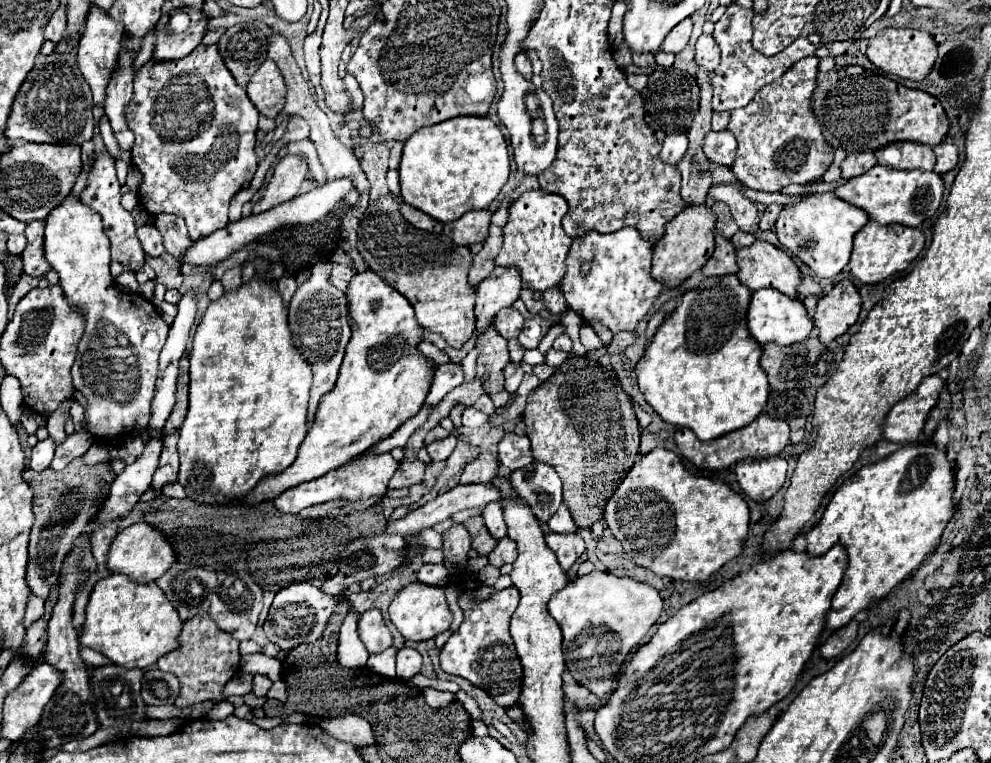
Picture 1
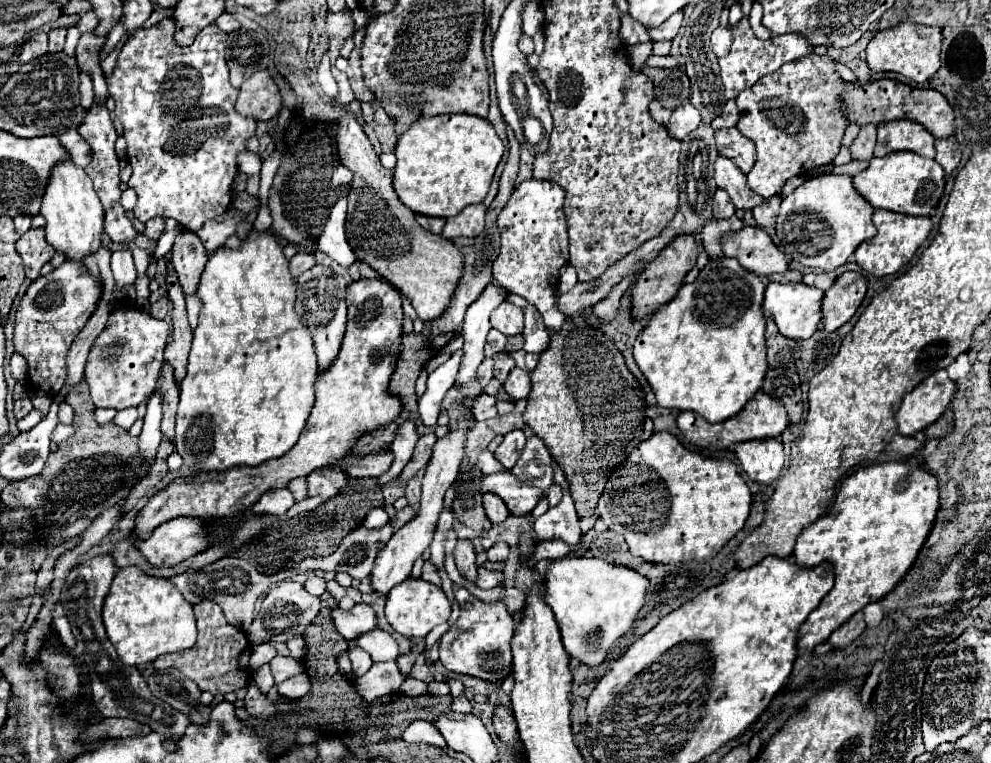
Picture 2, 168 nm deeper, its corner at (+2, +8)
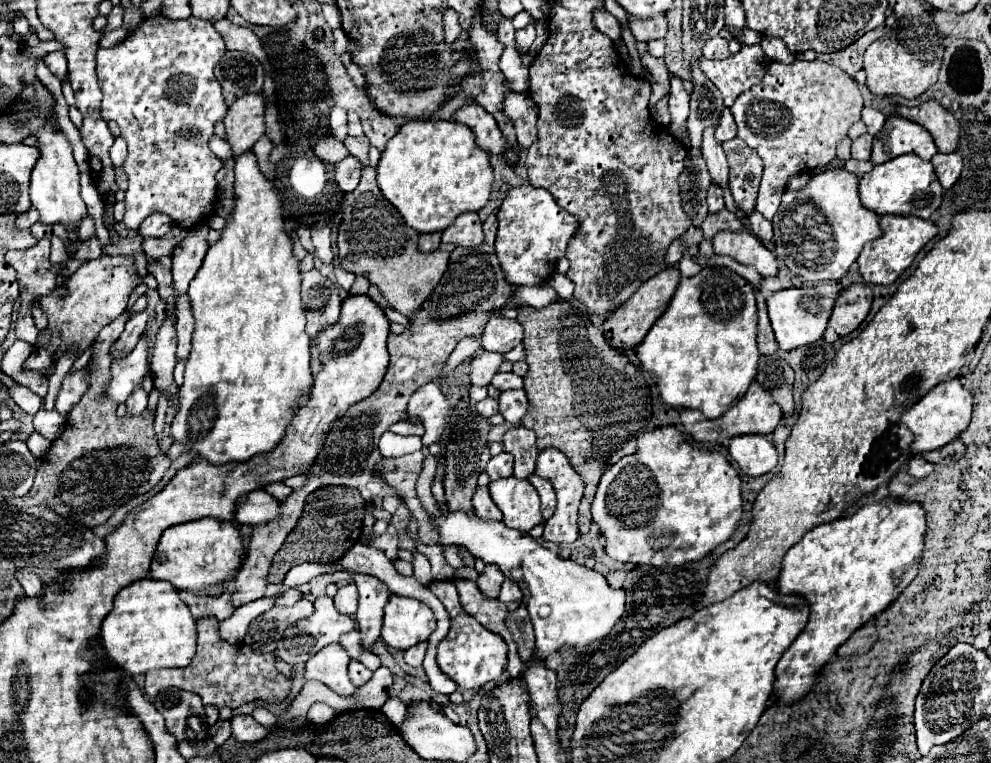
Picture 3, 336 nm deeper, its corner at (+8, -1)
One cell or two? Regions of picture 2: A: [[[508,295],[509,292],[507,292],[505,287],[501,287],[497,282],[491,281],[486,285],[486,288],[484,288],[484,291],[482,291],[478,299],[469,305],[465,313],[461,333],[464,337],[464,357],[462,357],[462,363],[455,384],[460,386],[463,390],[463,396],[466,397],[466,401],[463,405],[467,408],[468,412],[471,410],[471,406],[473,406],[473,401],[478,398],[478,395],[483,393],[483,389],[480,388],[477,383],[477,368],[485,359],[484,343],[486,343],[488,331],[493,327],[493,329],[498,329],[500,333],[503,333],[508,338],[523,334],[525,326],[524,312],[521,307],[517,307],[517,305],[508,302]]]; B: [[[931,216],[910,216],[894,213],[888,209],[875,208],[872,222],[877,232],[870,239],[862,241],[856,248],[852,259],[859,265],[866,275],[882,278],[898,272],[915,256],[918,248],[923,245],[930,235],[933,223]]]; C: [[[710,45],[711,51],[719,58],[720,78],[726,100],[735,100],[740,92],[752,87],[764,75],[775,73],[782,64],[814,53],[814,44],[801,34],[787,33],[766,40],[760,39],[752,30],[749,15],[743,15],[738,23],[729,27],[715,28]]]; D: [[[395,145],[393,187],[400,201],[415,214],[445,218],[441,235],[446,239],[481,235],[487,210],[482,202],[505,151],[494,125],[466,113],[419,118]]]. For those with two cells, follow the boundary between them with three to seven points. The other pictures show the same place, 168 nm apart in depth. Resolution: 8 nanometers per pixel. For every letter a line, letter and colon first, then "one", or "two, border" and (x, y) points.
A: two, border (506, 300), (490, 314), (489, 322), (491, 327)
B: one
C: two, border (729, 27), (731, 44), (729, 50), (719, 58)
D: two, border (481, 203), (468, 204), (456, 214), (445, 218)

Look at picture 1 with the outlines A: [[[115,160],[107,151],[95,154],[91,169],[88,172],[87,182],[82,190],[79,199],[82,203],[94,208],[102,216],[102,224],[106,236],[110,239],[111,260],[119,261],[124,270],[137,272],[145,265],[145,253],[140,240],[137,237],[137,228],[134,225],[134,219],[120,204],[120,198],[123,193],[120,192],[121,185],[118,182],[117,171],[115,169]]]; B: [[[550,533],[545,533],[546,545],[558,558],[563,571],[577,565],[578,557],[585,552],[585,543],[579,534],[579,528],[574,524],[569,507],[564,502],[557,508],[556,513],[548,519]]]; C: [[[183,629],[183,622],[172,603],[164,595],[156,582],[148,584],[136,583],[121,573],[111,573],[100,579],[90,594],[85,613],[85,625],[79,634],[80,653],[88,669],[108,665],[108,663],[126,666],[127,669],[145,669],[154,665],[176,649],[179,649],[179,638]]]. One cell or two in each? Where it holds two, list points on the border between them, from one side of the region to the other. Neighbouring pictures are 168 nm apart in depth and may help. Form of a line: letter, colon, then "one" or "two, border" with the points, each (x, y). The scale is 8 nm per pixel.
A: one
B: two, border (550, 531), (562, 533), (578, 532)
C: two, border (80, 646), (92, 648), (112, 662)

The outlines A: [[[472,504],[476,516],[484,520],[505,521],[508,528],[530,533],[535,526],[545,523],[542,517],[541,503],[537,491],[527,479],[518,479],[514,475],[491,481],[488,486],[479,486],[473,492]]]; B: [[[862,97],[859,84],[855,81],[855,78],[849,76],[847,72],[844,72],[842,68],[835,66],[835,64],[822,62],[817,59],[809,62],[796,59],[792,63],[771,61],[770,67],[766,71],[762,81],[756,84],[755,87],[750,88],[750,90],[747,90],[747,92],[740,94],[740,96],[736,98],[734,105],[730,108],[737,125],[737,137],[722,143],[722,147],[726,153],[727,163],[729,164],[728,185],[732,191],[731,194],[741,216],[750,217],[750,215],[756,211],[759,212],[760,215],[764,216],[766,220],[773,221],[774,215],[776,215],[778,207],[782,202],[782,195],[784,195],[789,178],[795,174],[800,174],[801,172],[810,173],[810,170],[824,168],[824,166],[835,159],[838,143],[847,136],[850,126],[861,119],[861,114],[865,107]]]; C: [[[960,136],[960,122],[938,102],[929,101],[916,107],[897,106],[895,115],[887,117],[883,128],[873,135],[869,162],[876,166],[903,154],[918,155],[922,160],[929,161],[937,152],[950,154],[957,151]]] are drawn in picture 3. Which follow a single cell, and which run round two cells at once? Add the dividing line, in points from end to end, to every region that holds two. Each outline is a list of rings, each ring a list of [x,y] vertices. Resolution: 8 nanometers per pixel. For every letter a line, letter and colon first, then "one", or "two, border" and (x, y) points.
A: two, border (488, 486), (489, 495), (504, 519)
B: two, border (736, 137), (739, 137), (751, 147), (762, 161), (762, 174), (756, 193), (755, 210)
C: two, border (895, 115), (898, 114), (919, 123), (930, 134), (938, 151)

